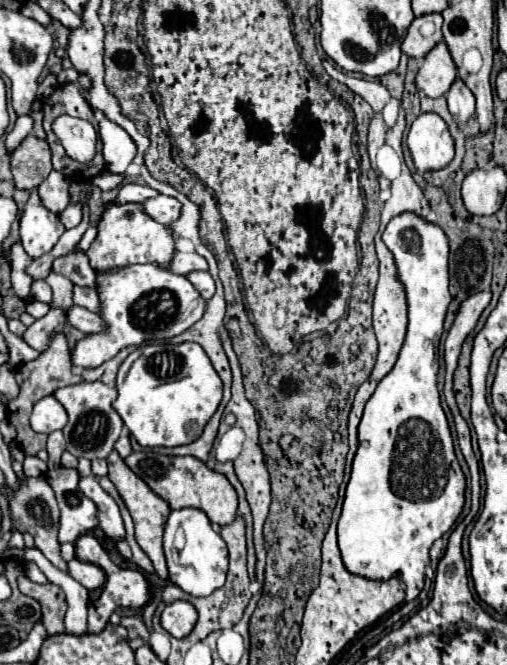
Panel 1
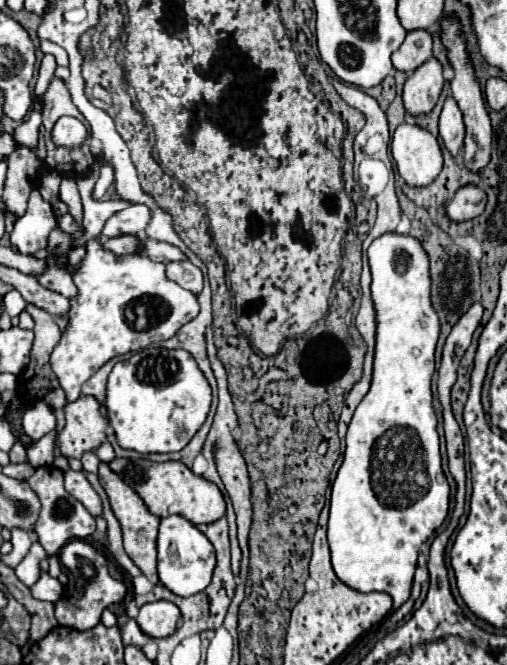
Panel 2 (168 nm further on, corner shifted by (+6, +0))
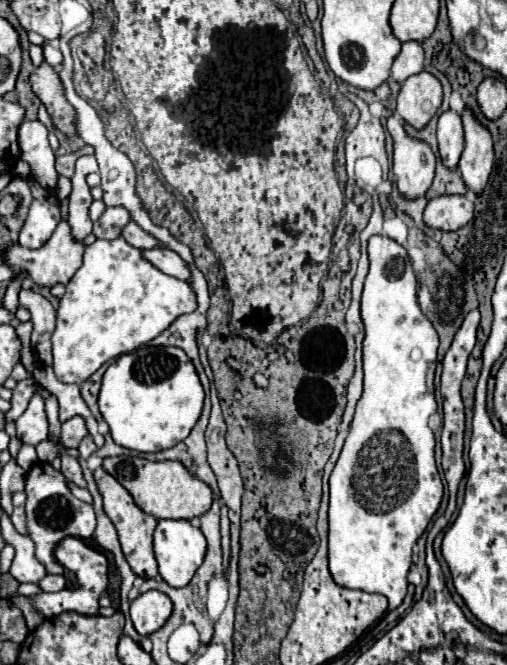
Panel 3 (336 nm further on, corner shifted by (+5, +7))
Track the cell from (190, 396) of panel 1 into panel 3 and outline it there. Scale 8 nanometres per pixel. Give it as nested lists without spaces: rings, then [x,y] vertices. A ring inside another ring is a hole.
[[[144,345],[120,355],[106,369],[98,405],[116,445],[140,453],[156,453],[188,437],[200,419],[204,389],[190,357],[182,349]]]

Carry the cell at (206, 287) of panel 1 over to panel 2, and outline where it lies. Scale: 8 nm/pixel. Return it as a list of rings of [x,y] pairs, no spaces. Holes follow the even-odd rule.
[[[179,260],[179,262],[169,262],[165,270],[167,278],[177,282],[181,288],[199,294],[203,288],[203,274],[197,266],[193,266],[189,260]]]

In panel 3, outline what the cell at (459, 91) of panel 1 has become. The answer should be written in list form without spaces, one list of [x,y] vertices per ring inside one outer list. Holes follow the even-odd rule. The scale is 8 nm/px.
[[[448,109],[438,119],[438,151],[440,151],[442,163],[454,169],[458,165],[462,149],[464,149],[462,119],[458,113]]]

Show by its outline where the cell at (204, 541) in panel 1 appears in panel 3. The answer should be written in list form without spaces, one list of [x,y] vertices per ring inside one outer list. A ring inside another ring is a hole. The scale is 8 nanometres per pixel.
[[[160,519],[154,531],[154,553],[158,561],[158,571],[170,587],[184,587],[194,577],[196,569],[206,557],[206,537],[186,519]]]

